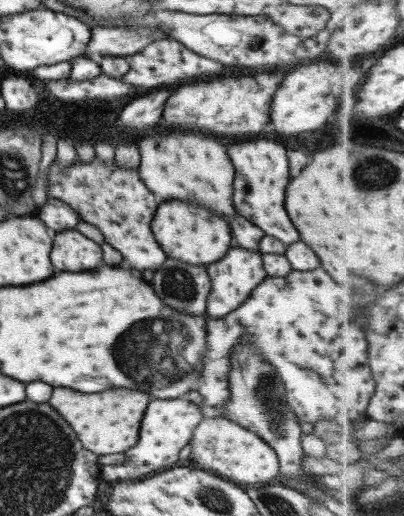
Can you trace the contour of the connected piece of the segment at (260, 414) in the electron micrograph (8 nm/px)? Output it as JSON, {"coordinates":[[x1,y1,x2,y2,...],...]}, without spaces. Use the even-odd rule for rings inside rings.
{"coordinates":[[245,342,233,347,229,360,229,399,224,403,222,417,260,436,273,449,278,461,278,475,286,478,298,475,300,479,309,479,300,468,303,452,299,424,286,405,283,387,278,375,274,374,274,367,261,359,261,353,255,347,245,345]]}

